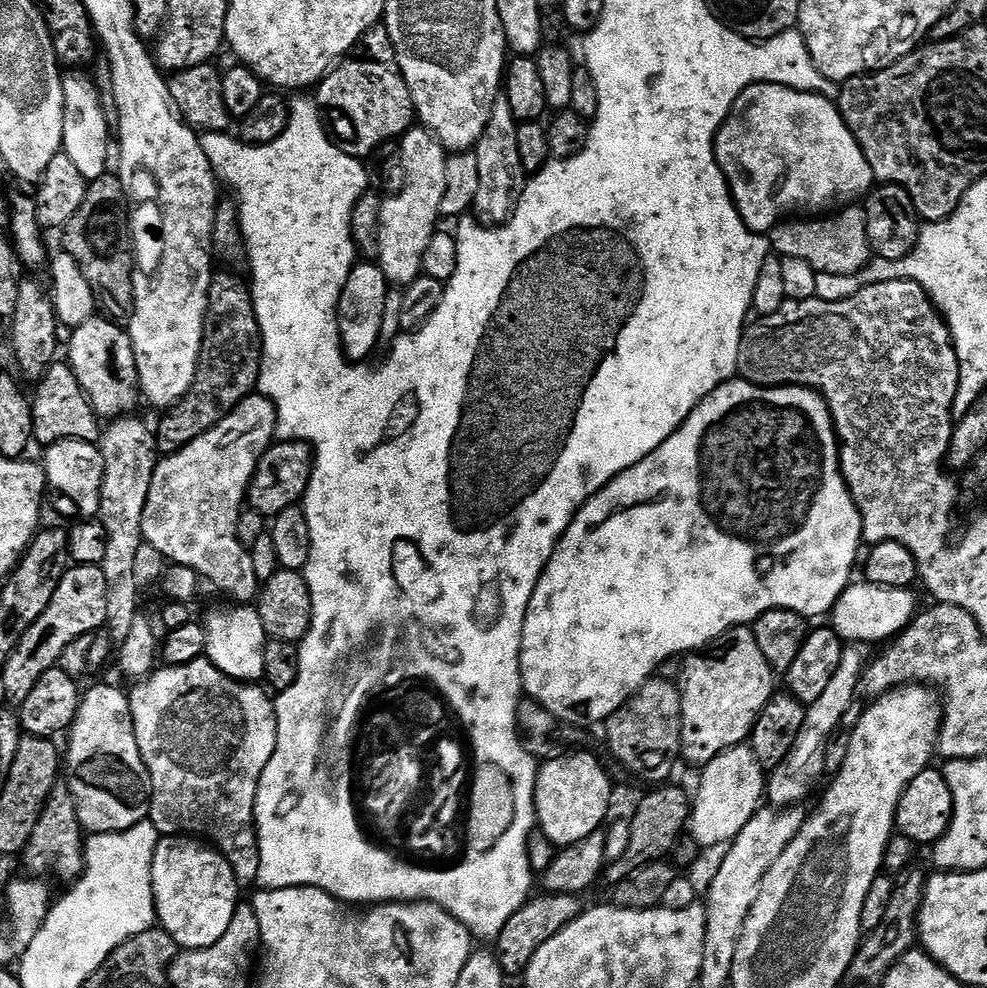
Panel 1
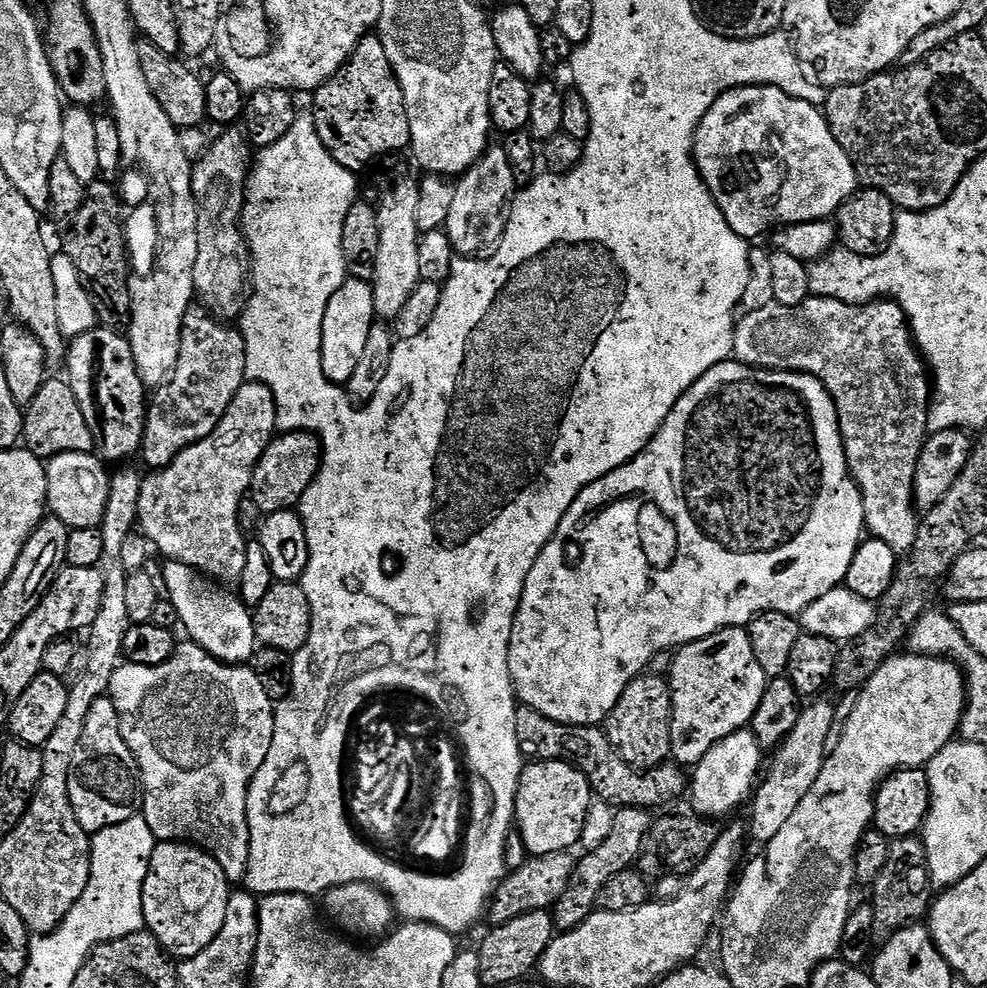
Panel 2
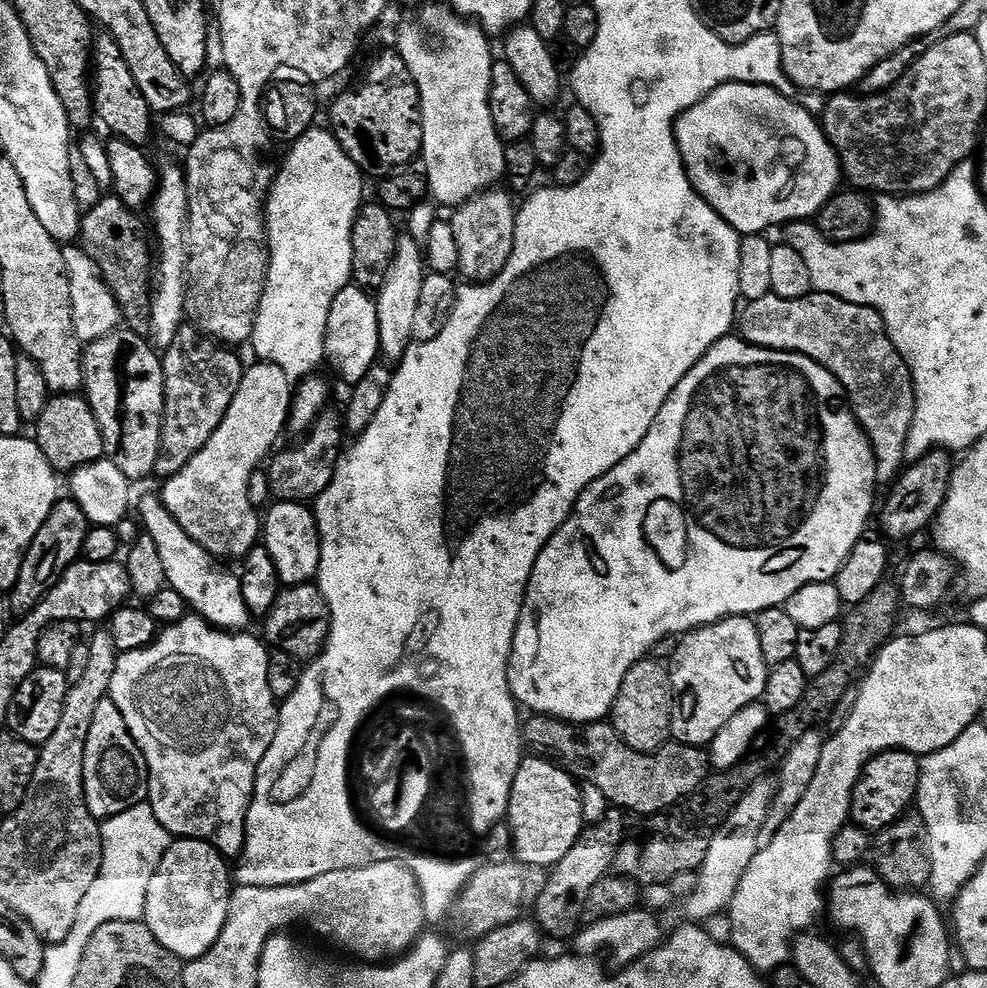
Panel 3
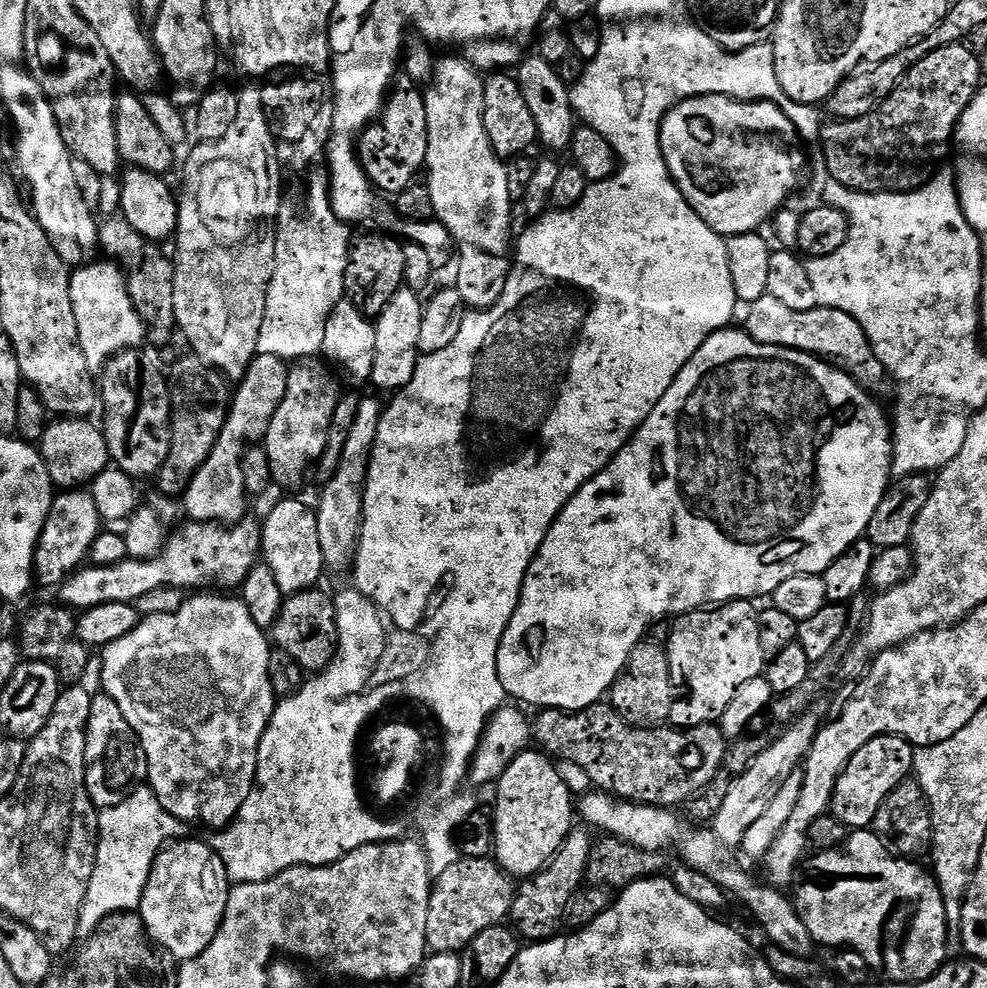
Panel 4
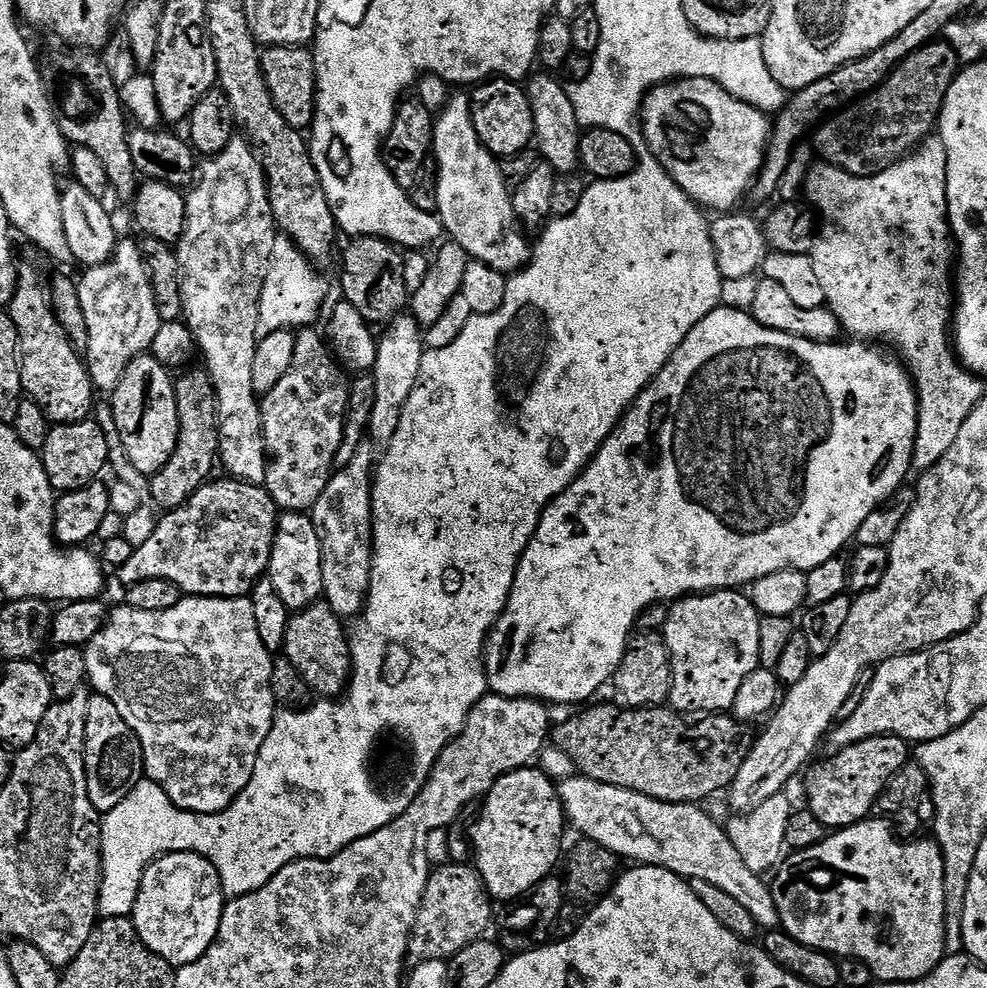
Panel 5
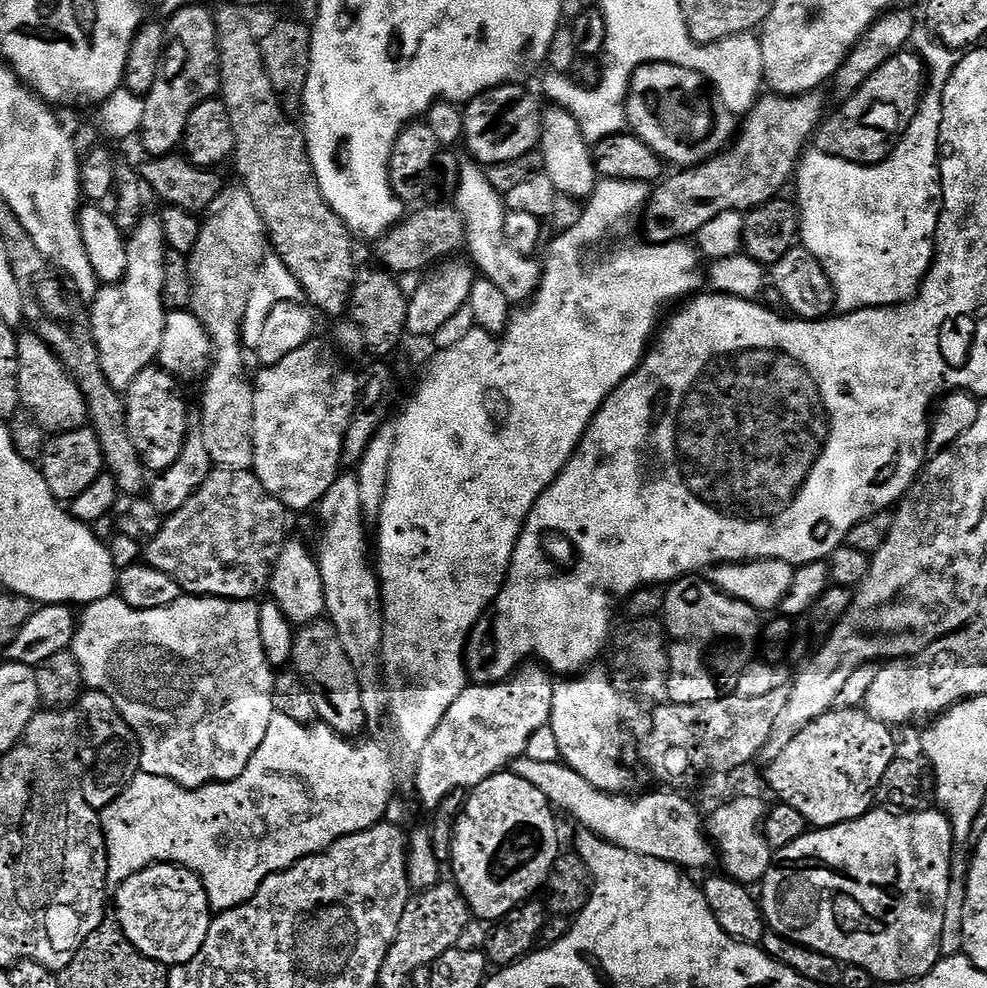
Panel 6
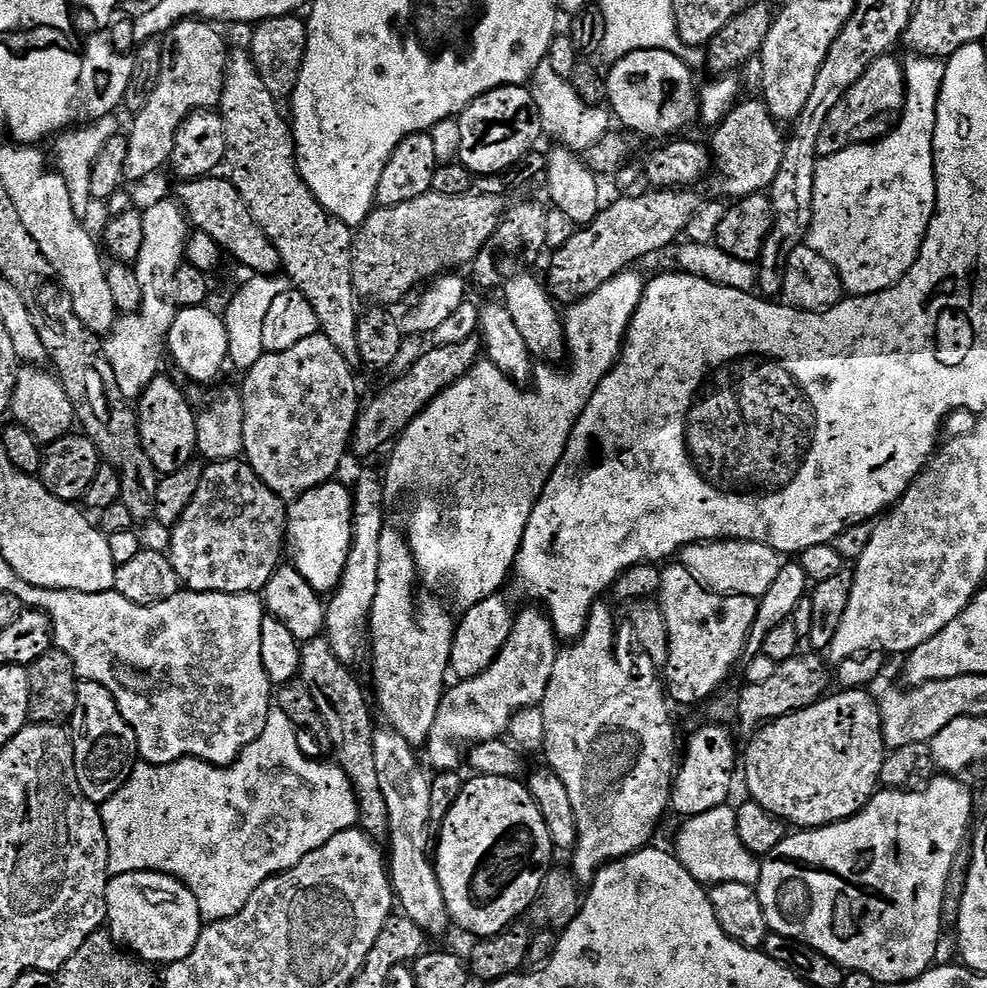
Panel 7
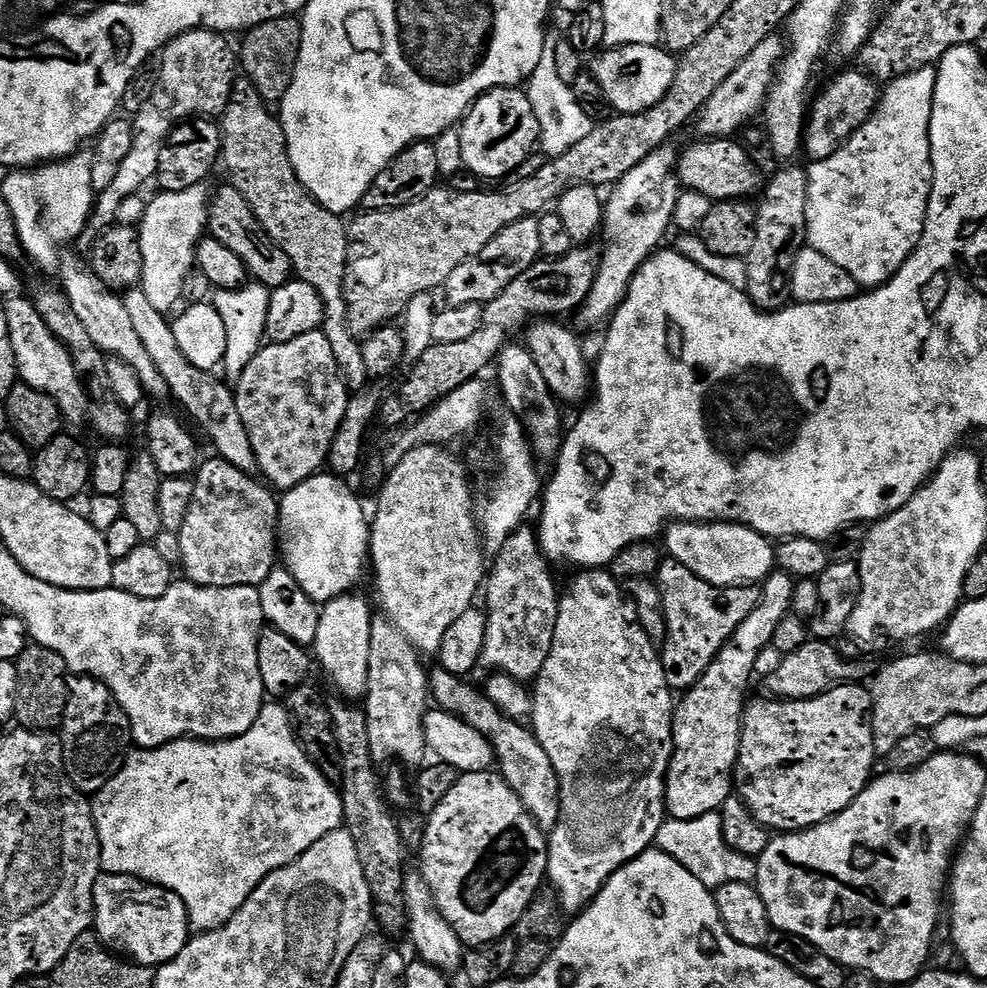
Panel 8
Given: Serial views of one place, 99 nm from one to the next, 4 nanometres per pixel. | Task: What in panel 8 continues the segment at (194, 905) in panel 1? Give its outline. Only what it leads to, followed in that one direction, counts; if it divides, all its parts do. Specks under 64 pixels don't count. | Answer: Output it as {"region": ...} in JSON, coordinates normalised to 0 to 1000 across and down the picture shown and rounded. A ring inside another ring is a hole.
{"region":[[[102,886],[95,899],[95,943],[105,959],[139,976],[170,976],[193,950],[190,918],[172,901],[134,887]]]}

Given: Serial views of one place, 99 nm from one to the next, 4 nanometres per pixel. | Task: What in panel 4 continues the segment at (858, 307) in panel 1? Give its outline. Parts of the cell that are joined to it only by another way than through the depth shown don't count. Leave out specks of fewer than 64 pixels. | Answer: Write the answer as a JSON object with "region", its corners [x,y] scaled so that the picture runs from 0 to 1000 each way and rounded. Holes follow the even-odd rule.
{"region":[[[779,298],[769,300],[763,308],[757,309],[756,335],[773,348],[791,348],[794,352],[804,352],[809,356],[822,356],[824,360],[838,362],[884,399],[898,396],[902,390],[902,378],[883,353],[883,348],[866,321],[849,312],[826,311],[817,310],[806,314],[796,310],[788,301]]]}

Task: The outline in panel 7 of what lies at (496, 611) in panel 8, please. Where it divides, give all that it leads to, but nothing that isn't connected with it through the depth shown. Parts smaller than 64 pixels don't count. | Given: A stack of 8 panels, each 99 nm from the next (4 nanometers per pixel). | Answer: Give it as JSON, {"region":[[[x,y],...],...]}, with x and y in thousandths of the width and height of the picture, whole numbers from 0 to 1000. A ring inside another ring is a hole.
{"region":[[[547,613],[531,615],[522,620],[517,646],[509,654],[509,658],[501,666],[501,670],[492,679],[474,688],[466,688],[455,695],[444,715],[444,723],[440,727],[440,735],[436,735],[436,747],[432,754],[434,769],[442,777],[454,781],[466,773],[466,753],[481,755],[487,751],[503,751],[514,742],[523,721],[530,717],[542,717],[550,714],[553,694],[557,694],[557,686],[561,680],[561,670],[565,659],[563,635],[554,618]]]}

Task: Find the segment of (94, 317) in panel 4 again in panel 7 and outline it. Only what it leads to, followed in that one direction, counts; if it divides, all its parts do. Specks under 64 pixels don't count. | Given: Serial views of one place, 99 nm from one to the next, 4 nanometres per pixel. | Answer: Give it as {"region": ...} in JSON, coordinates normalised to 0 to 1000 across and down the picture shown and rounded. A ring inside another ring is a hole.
{"region":[[[177,201],[162,202],[150,212],[145,212],[146,240],[144,241],[144,257],[140,257],[136,268],[140,289],[144,289],[144,306],[142,322],[130,322],[119,327],[111,339],[104,345],[105,361],[111,366],[111,374],[116,374],[116,387],[120,391],[123,402],[130,407],[141,406],[148,391],[158,381],[163,380],[162,362],[166,356],[164,345],[173,333],[180,312],[176,307],[176,293],[180,273],[188,265],[193,224],[185,211]]]}

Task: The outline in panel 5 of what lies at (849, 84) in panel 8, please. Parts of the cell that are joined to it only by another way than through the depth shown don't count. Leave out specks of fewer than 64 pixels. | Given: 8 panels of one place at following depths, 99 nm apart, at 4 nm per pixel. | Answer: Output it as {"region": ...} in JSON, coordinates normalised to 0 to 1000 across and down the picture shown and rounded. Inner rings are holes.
{"region":[[[941,43],[922,54],[887,93],[880,93],[826,131],[830,161],[866,178],[884,178],[906,168],[932,143],[945,137],[970,72],[969,52],[959,43]]]}

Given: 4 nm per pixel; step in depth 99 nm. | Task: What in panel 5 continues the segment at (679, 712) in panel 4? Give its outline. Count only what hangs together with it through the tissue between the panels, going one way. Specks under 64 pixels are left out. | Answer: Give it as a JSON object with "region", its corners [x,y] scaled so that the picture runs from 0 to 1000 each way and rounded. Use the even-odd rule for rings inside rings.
{"region":[[[730,597],[711,599],[704,603],[692,603],[680,612],[677,624],[673,628],[671,643],[681,667],[681,702],[679,713],[690,723],[734,723],[741,718],[744,706],[752,690],[766,676],[770,675],[768,666],[768,634],[770,618],[762,612],[761,602],[750,597]]]}

